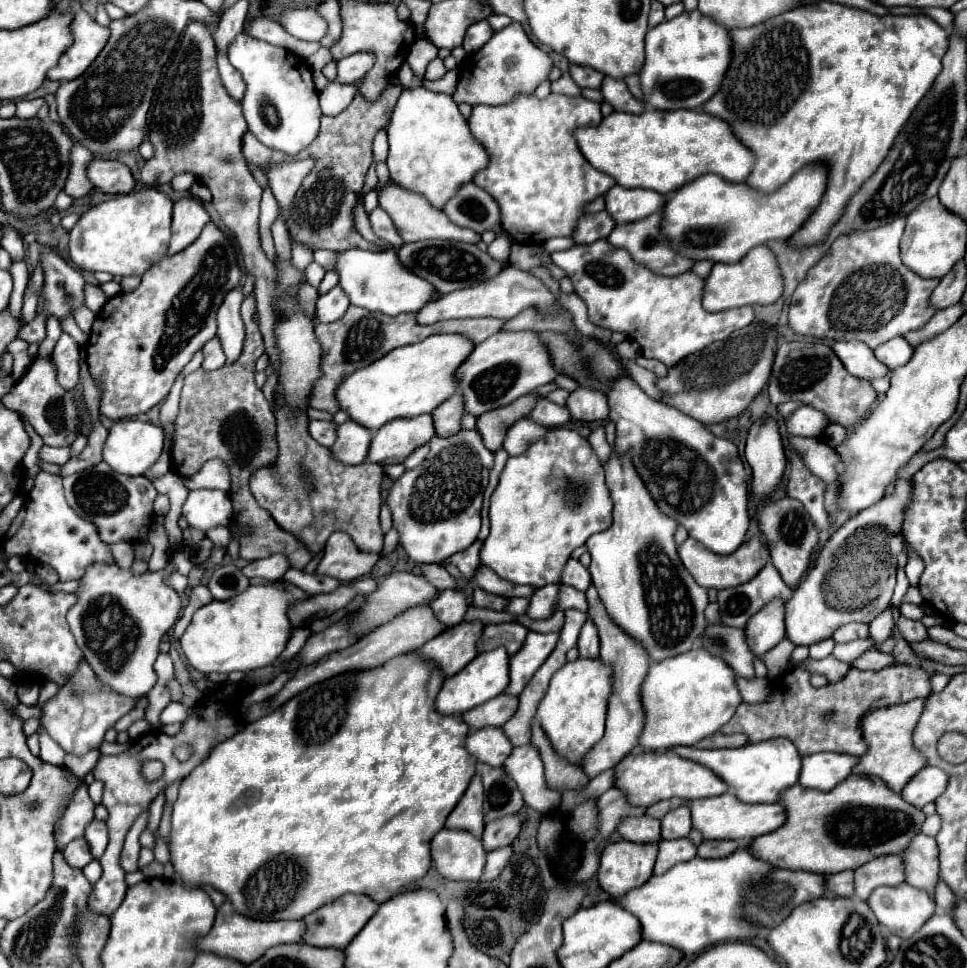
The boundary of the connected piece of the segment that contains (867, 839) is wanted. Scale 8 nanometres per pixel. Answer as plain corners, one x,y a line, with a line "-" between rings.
856,774
830,792
808,790
796,784
778,798
778,804
786,810
786,822
778,830
750,840
750,854
774,868
806,870
824,876
854,870
880,854
900,854
924,822
922,810
914,810
882,780

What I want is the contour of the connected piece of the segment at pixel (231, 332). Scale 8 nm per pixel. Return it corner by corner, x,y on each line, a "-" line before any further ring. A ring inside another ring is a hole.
234,288
232,292
228,292
228,296
224,298
224,302
218,310
218,334
216,336
222,342
222,350
226,354
226,364
234,364
244,348
246,330
244,330
244,322
240,318
242,298
244,298
242,290

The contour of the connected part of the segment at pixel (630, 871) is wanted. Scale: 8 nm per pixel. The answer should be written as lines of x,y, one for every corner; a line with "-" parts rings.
626,840
608,844
600,856
598,882
610,896
622,896
634,886
642,886
656,860
656,844
632,844

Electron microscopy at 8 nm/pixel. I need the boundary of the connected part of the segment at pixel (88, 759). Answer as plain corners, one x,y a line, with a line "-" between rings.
92,750
92,752
88,752
88,754
86,754
86,756
82,756
82,758
66,756
64,764
66,764
66,766
70,766
70,770
72,770
74,774
78,774
78,778
86,778
86,774
96,766
98,756
100,756
100,750

